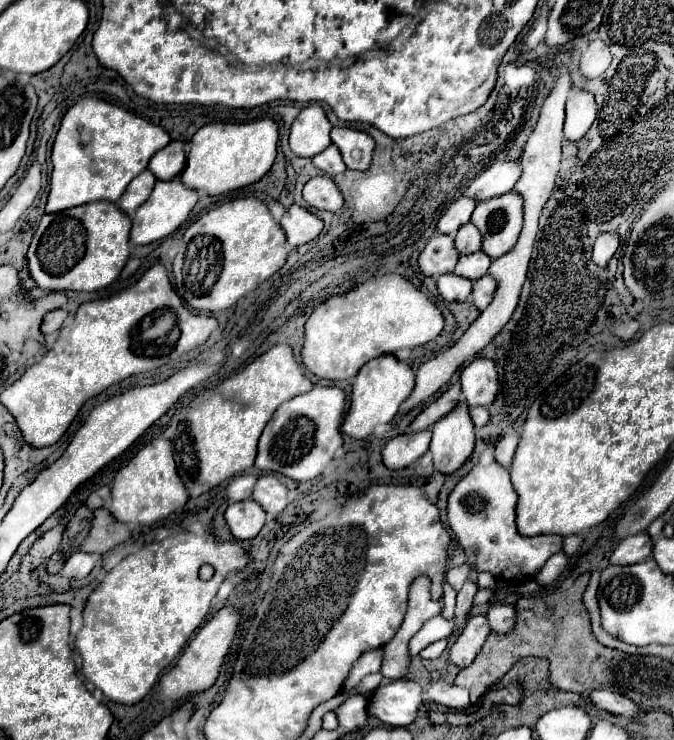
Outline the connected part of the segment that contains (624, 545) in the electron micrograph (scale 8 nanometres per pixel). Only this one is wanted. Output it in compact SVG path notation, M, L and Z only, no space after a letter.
M639 532L635 536L629 536L627 540L621 540L619 546L611 554L611 564L637 564L651 556L653 542L647 532Z

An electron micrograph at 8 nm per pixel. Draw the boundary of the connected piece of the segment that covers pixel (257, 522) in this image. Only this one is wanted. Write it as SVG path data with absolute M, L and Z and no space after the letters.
M247 498L227 508L225 520L237 540L253 540L265 524L265 512L255 500Z

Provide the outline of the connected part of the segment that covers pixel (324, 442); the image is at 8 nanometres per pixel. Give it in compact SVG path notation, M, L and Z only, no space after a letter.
M315 386L311 392L283 402L259 438L255 468L283 474L295 482L309 482L317 478L343 446L343 416L345 392L337 386Z

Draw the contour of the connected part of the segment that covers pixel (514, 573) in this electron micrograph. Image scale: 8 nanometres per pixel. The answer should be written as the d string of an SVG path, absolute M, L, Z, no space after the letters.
M477 462L453 488L447 500L447 520L455 540L477 550L477 572L491 572L495 578L523 582L535 576L549 556L561 552L561 536L521 536L515 526L517 494L509 480L509 470L499 462Z

